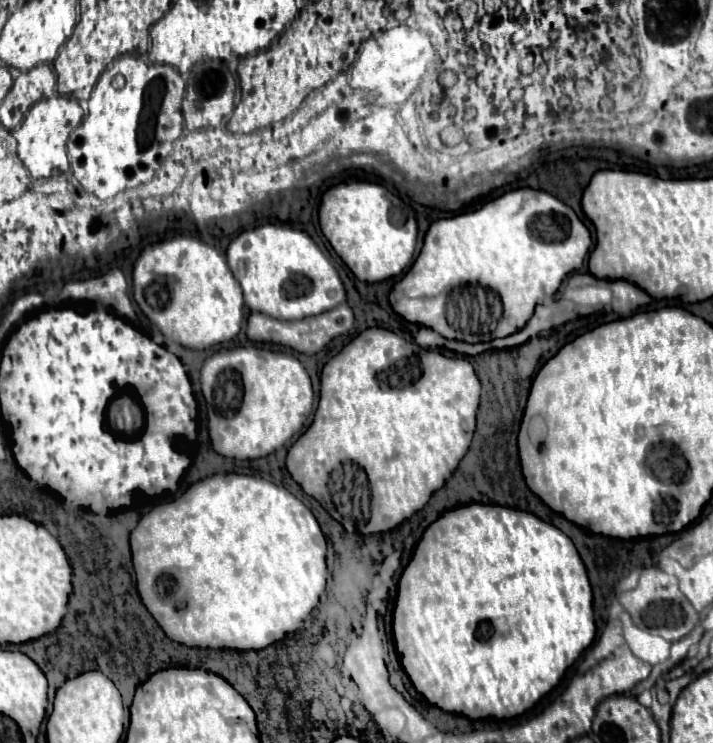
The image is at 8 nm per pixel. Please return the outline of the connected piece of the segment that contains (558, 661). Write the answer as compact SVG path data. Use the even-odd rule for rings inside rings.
M476 501L448 509L434 523L430 523L426 527L426 531L422 533L422 539L416 545L414 555L416 555L416 559L412 559L406 565L406 569L398 581L398 597L396 597L394 623L392 623L394 645L396 645L396 653L400 657L400 663L402 663L404 671L408 673L410 681L414 683L414 687L432 705L436 705L448 713L462 713L470 719L482 719L482 717L510 719L510 717L522 715L534 703L538 703L554 685L558 685L564 671L580 657L584 647L590 647L590 643L594 641L596 625L594 625L594 611L592 611L592 589L590 589L590 581L588 581L584 563L582 563L574 543L568 539L568 535L564 535L558 527L544 523L534 513L500 507L500 505L476 503ZM430 587L434 587L432 593L436 591L436 599L432 603L424 603L424 599L430 593ZM500 601L502 601L502 619L498 617L498 611L496 611Z

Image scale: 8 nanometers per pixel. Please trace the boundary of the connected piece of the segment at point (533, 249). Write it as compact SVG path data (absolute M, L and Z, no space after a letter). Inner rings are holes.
M530 187L514 189L476 211L434 221L426 231L420 255L400 283L392 287L388 299L400 317L430 327L446 339L478 343L508 337L526 325L538 303L544 303L558 291L568 273L580 269L590 245L588 227L560 199Z

